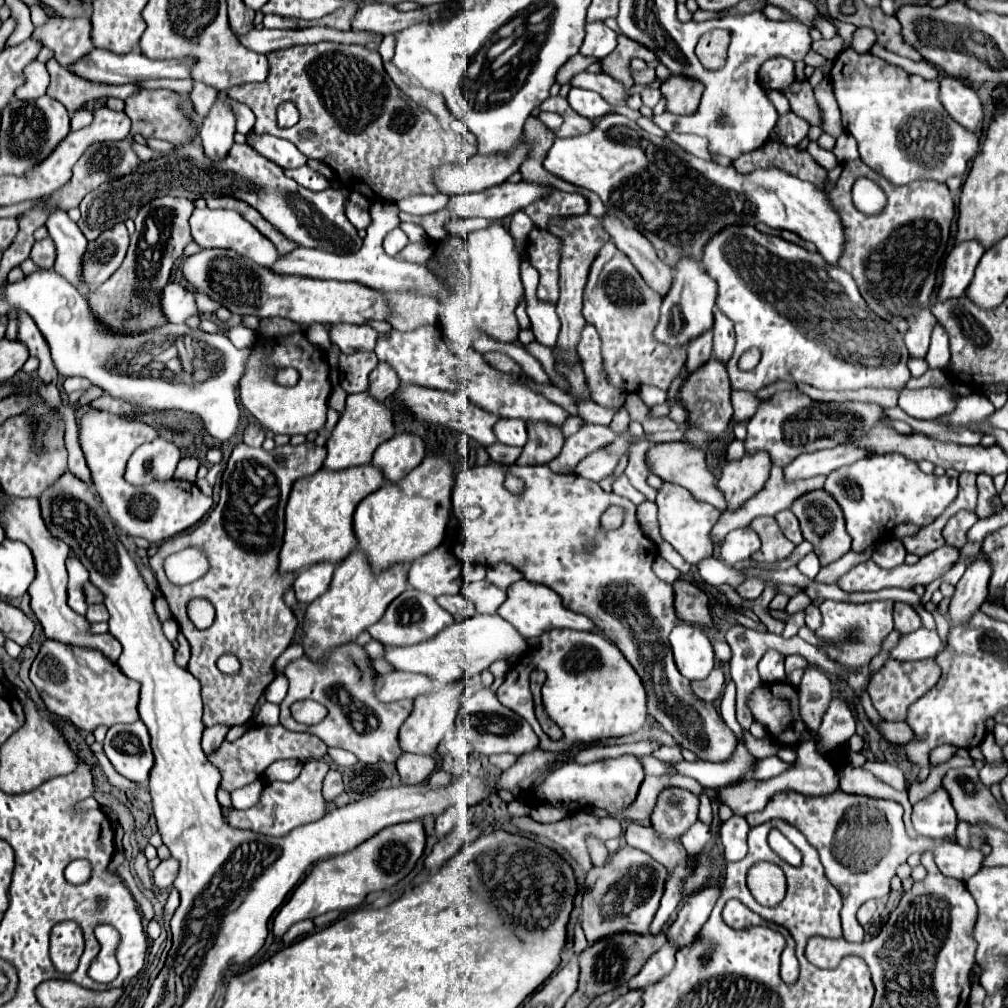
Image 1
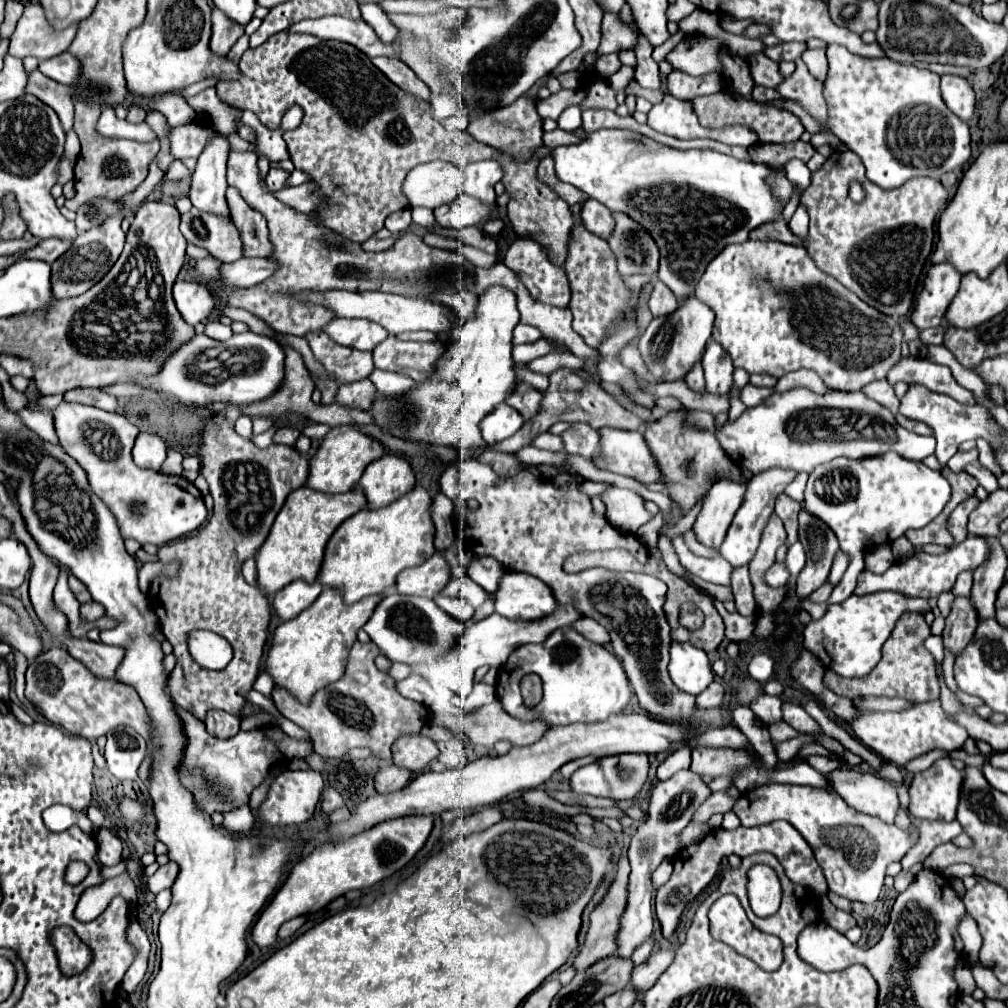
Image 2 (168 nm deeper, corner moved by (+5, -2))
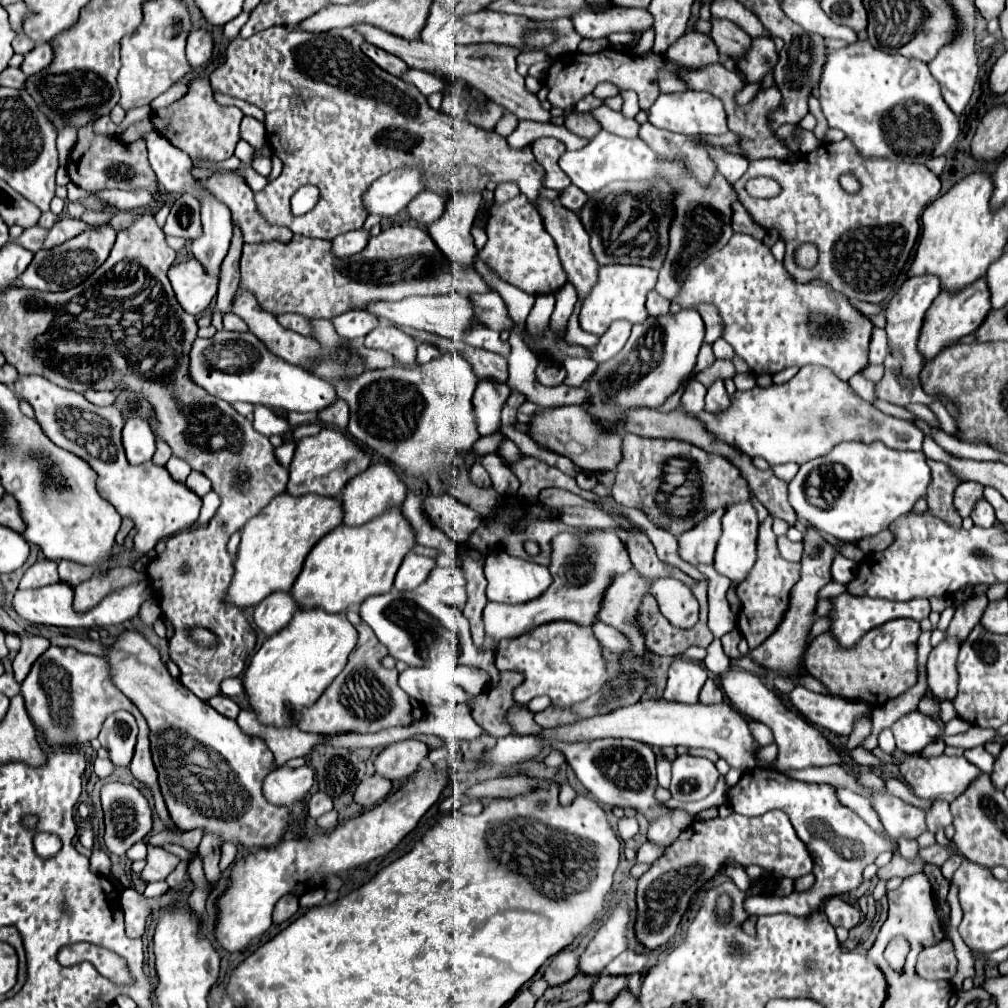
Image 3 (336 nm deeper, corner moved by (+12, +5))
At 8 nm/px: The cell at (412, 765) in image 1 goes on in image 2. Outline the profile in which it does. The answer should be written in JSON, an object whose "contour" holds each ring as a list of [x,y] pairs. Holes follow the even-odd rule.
{"contour":[[[388,765],[380,769],[374,777],[374,787],[378,793],[388,793],[388,791],[400,791],[400,787],[406,787],[412,779],[412,773],[408,769],[400,769],[394,765]]]}

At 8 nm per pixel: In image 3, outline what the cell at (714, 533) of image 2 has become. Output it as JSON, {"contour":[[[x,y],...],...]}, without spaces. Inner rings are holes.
{"contour":[[[725,508],[713,510],[703,522],[679,536],[679,556],[689,564],[711,564],[717,540],[721,536],[721,516]]]}

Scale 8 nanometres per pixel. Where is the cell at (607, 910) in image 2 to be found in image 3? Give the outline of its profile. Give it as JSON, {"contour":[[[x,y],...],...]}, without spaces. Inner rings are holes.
{"contour":[[[561,952],[549,962],[545,970],[545,980],[549,982],[549,986],[559,986],[571,980],[577,974],[577,970],[579,970],[579,954]]]}

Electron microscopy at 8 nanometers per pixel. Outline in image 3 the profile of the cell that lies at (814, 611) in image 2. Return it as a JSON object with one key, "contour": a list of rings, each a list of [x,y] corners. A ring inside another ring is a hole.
{"contour":[[[829,582],[829,584],[825,584],[825,586],[819,590],[819,600],[821,600],[821,598],[833,598],[833,596],[839,596],[841,592],[845,592],[845,586],[843,586],[843,584]]]}

